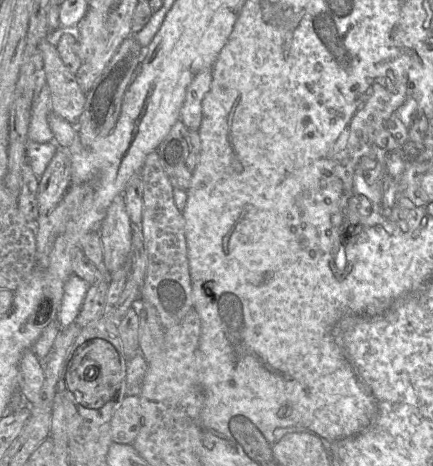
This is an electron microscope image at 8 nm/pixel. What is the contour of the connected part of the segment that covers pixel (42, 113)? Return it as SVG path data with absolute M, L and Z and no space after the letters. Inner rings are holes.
M45 84L39 95L36 96L28 129L28 140L38 143L53 142L53 134L48 125L48 116L51 110L51 97L49 88Z

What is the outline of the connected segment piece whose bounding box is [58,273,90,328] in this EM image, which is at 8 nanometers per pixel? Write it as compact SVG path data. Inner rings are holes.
M74 273L66 280L63 299L58 312L58 321L62 328L75 322L89 287L90 285L85 280Z

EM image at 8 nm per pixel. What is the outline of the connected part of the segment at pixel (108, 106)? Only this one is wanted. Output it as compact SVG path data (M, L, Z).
M131 34L121 43L103 72L86 92L86 104L76 125L83 146L92 146L96 141L108 136L115 129L125 93L136 74L143 57L143 50L134 35Z

